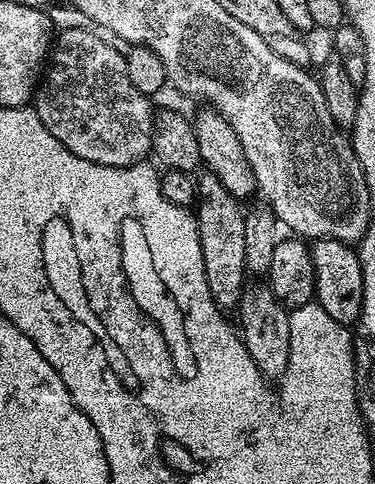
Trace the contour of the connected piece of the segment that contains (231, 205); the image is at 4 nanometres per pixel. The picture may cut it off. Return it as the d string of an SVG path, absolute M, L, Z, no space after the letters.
M203 170L197 176L195 185L198 200L194 209L200 235L201 254L204 258L205 278L213 301L224 311L235 310L242 297L248 272L246 268L245 210L239 198L232 195L219 177L210 170Z

